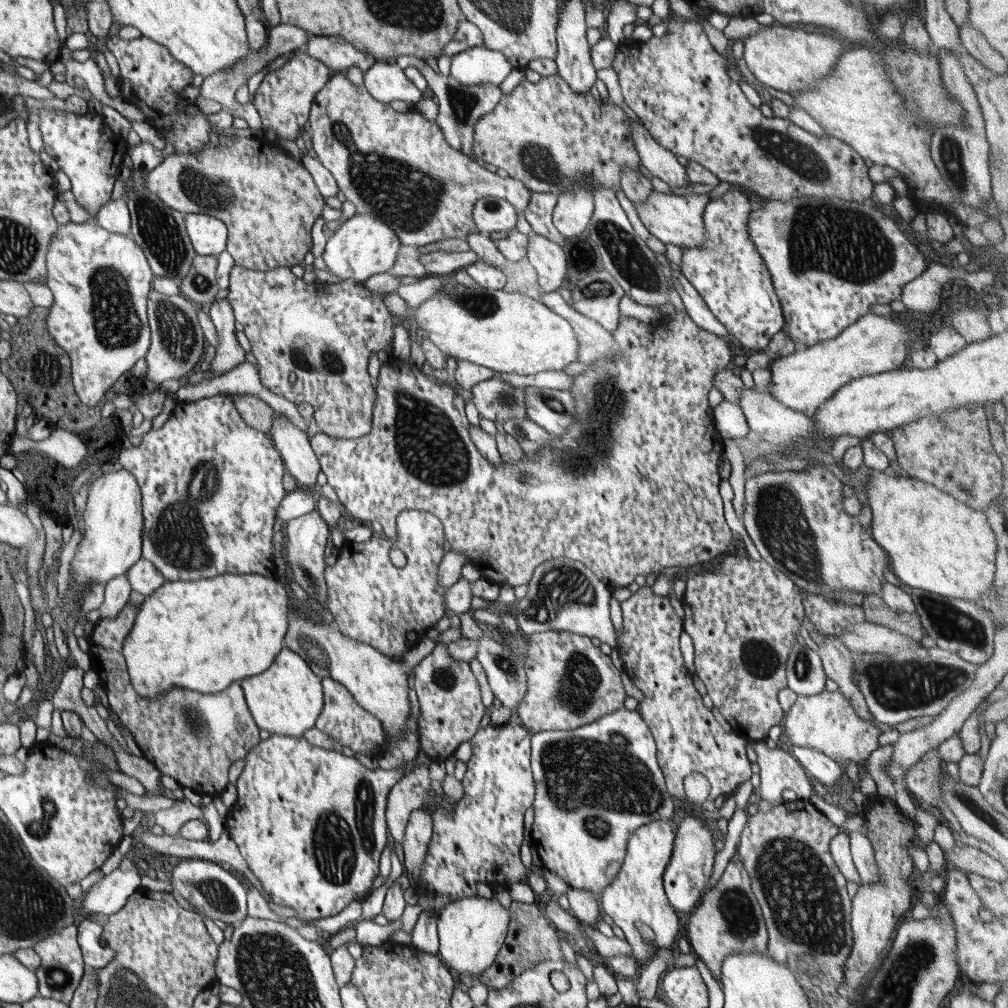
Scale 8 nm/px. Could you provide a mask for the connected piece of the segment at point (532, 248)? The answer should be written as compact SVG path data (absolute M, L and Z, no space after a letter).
M537 232L528 236L527 257L536 269L542 292L557 292L558 288L562 288L568 274L566 254L562 246Z

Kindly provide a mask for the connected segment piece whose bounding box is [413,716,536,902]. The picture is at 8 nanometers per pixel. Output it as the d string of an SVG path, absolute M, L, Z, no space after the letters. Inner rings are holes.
M513 716L504 724L490 722L484 729L480 727L468 740L474 745L474 750L472 758L466 762L466 774L460 780L465 790L464 797L460 801L452 800L454 813L441 806L427 808L434 831L425 856L425 865L421 868L421 876L413 884L419 896L448 896L454 902L478 895L477 884L481 882L499 889L507 888L516 881L524 882L527 878L527 869L521 861L521 844L524 814L528 808L533 808L536 790L531 769L531 735L532 732Z

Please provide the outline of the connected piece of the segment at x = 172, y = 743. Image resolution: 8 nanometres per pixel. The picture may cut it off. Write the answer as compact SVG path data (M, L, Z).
M128 604L116 618L112 618L112 620L106 618L106 620L99 621L88 638L88 652L93 660L91 668L98 673L104 690L104 700L108 702L111 710L119 716L123 725L130 730L137 745L141 748L143 756L163 775L175 778L181 787L191 788L206 799L210 796L219 795L228 786L228 775L232 764L237 760L244 759L252 748L261 741L260 729L249 711L240 681L232 683L226 690L214 695L214 706L212 706L214 716L218 716L218 708L220 708L220 720L222 720L220 738L214 738L208 722L202 720L202 716L200 716L198 702L203 696L200 692L184 690L184 688L172 688L170 692L164 692L164 696L158 696L156 699L146 699L139 696L136 690L132 688L127 657L123 653L124 643L131 634L132 628L135 627L139 608L142 608L142 605Z

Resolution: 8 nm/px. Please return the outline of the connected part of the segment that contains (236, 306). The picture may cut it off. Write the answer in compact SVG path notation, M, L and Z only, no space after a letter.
M235 264L231 270L229 280L228 302L234 311L235 320L242 323L244 326L245 335L251 345L251 352L257 360L257 369L259 377L264 388L270 389L274 394L283 396L286 400L293 402L296 405L302 402L308 402L314 408L314 417L317 421L319 432L323 432L334 438L356 438L366 436L372 430L373 423L373 408L376 400L375 387L372 385L370 374L368 373L368 358L372 352L388 351L393 340L393 330L396 322L382 299L382 294L374 292L370 288L366 288L362 283L354 283L350 280L340 281L340 283L321 283L319 280L314 283L307 284L301 278L296 277L291 267L278 267L264 271L250 271L247 268L242 268Z

